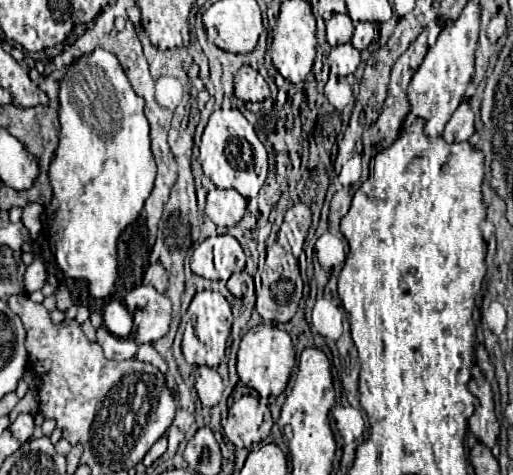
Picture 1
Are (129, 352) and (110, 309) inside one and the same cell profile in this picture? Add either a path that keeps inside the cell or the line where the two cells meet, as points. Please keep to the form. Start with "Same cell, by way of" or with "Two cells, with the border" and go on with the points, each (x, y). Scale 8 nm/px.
Two cells, with the border (104, 325), (113, 334), (115, 334), (115, 336), (119, 336), (119, 338), (132, 337)

